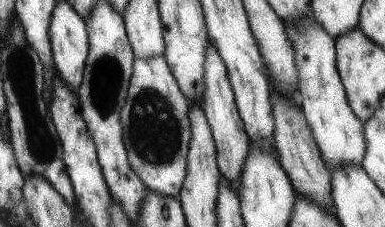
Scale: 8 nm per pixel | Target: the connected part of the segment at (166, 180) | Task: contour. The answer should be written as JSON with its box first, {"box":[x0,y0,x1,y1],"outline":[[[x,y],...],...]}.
{"box":[120,55,190,198],"outline":[[[163,55],[135,58],[124,104],[120,108],[122,144],[130,170],[146,189],[178,198],[186,176],[186,154],[190,144],[188,101],[182,96]]]}

